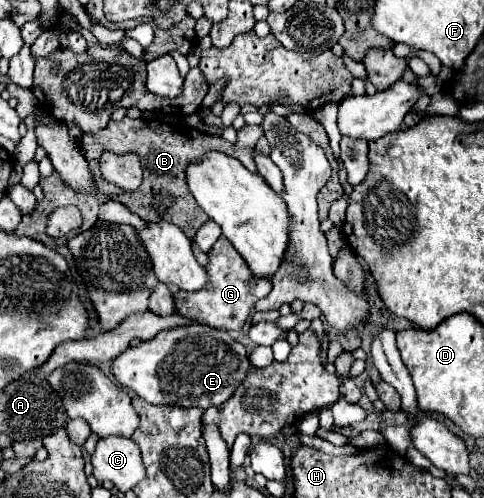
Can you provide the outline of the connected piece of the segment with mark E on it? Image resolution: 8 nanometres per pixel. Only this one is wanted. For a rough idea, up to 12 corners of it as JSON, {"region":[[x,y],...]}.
{"region":[[159,331],[113,361],[141,399],[225,403],[251,361],[227,331]]}

